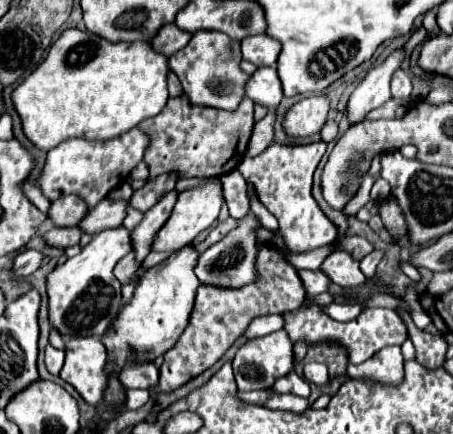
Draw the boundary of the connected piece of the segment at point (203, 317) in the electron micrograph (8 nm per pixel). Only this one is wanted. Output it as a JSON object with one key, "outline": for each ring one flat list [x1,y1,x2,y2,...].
{"outline":[[263,244,257,256,257,284,245,286,241,290,199,286,189,326,185,328,177,344,163,356,163,366,159,370,159,388,153,388,151,392,169,392,183,386,191,378,211,368,217,360,221,360,223,354,235,344,235,340,245,334,253,318,293,312,303,304,303,300,305,288,297,270,291,264,287,264,277,250]]}

